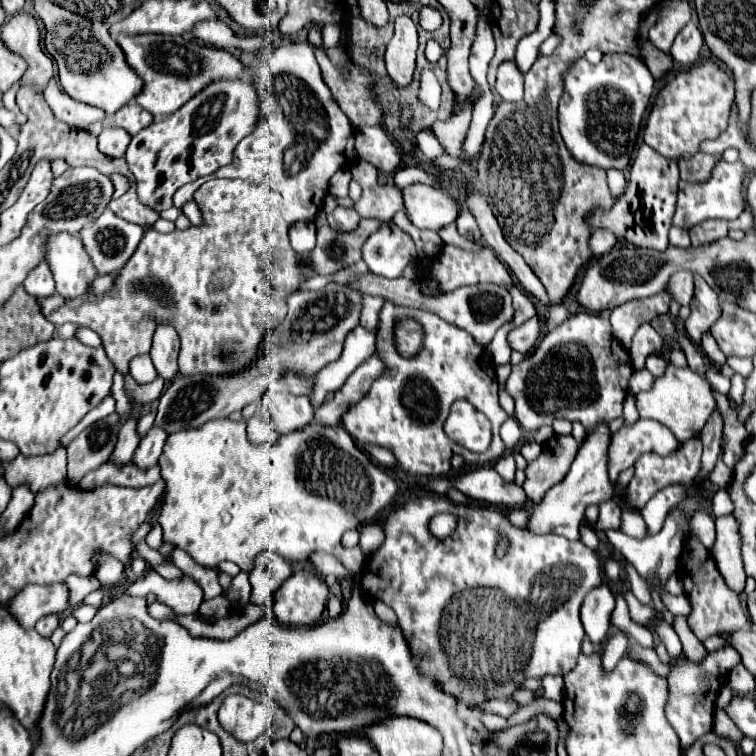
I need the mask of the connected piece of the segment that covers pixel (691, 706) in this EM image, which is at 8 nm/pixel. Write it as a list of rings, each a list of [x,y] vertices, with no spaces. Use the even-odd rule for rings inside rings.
[[[726,645],[712,653],[706,653],[706,657],[696,663],[690,661],[686,655],[680,655],[678,659],[672,659],[672,667],[668,673],[668,703],[666,703],[666,719],[674,727],[674,731],[680,737],[682,747],[690,747],[696,739],[712,731],[712,719],[716,711],[716,695],[720,687],[726,683],[728,671],[740,663],[740,655],[734,647]]]

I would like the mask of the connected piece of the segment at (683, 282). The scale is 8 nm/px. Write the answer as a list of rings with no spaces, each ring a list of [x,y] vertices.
[[[678,271],[676,275],[672,275],[672,279],[666,283],[666,289],[672,299],[676,299],[680,305],[688,305],[694,293],[694,283],[692,283],[692,273],[688,271]]]

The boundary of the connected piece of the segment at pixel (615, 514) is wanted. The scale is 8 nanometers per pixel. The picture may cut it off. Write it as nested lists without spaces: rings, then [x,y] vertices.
[[[610,499],[600,503],[600,521],[593,527],[596,531],[606,531],[606,529],[620,529],[622,523],[622,511],[620,507]]]

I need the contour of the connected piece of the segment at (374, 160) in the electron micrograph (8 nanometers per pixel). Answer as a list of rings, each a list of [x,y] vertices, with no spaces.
[[[384,127],[358,129],[356,151],[360,159],[372,163],[378,171],[384,173],[394,173],[402,163],[402,149]]]

